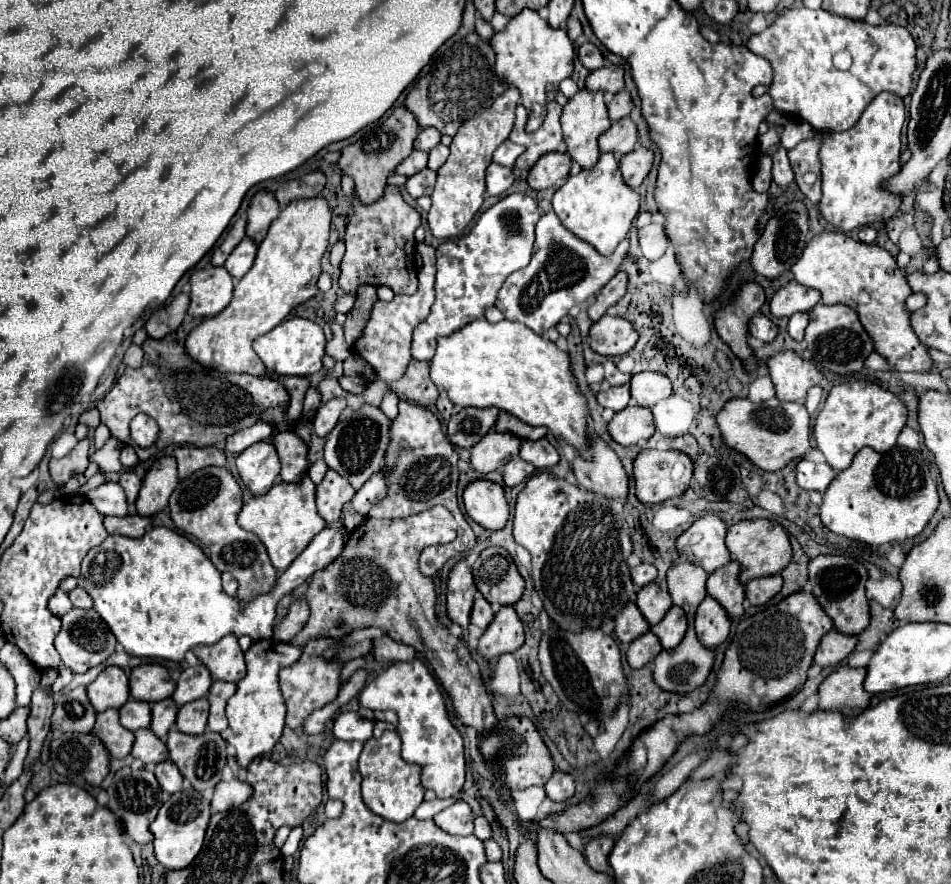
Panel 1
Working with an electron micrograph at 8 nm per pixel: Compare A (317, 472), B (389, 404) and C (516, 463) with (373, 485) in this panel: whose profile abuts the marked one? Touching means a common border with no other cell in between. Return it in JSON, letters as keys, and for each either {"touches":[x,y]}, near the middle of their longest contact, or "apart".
{"A":"apart","B":"apart","C":"apart"}

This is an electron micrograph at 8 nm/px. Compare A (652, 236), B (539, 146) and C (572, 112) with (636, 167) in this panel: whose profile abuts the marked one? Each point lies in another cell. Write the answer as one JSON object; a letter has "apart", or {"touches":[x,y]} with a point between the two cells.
{"A":"apart","B":"apart","C":"apart"}

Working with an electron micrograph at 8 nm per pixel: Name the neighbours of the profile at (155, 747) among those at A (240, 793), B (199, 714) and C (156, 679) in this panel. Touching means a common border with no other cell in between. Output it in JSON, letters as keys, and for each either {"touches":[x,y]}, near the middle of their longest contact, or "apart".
{"A":"apart","B":"apart","C":"apart"}

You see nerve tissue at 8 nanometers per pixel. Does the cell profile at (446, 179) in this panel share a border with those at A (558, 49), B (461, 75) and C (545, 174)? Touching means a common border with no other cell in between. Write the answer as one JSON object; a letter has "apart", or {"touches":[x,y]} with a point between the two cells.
{"A":{"touches":[517,89]},"B":{"touches":[481,112]},"C":"apart"}

